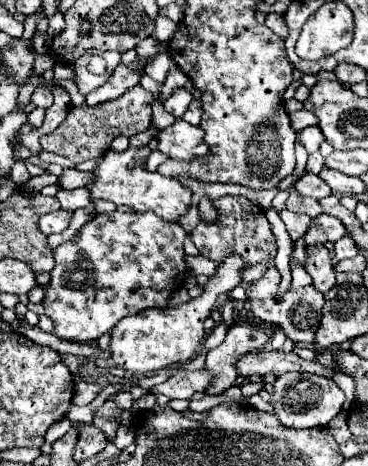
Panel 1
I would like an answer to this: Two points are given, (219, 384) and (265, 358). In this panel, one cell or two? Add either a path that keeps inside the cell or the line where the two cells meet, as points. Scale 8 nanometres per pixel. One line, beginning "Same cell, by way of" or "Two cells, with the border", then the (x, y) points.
Two cells, with the border (240, 379), (237, 373), (239, 359), (253, 351), (269, 347)

